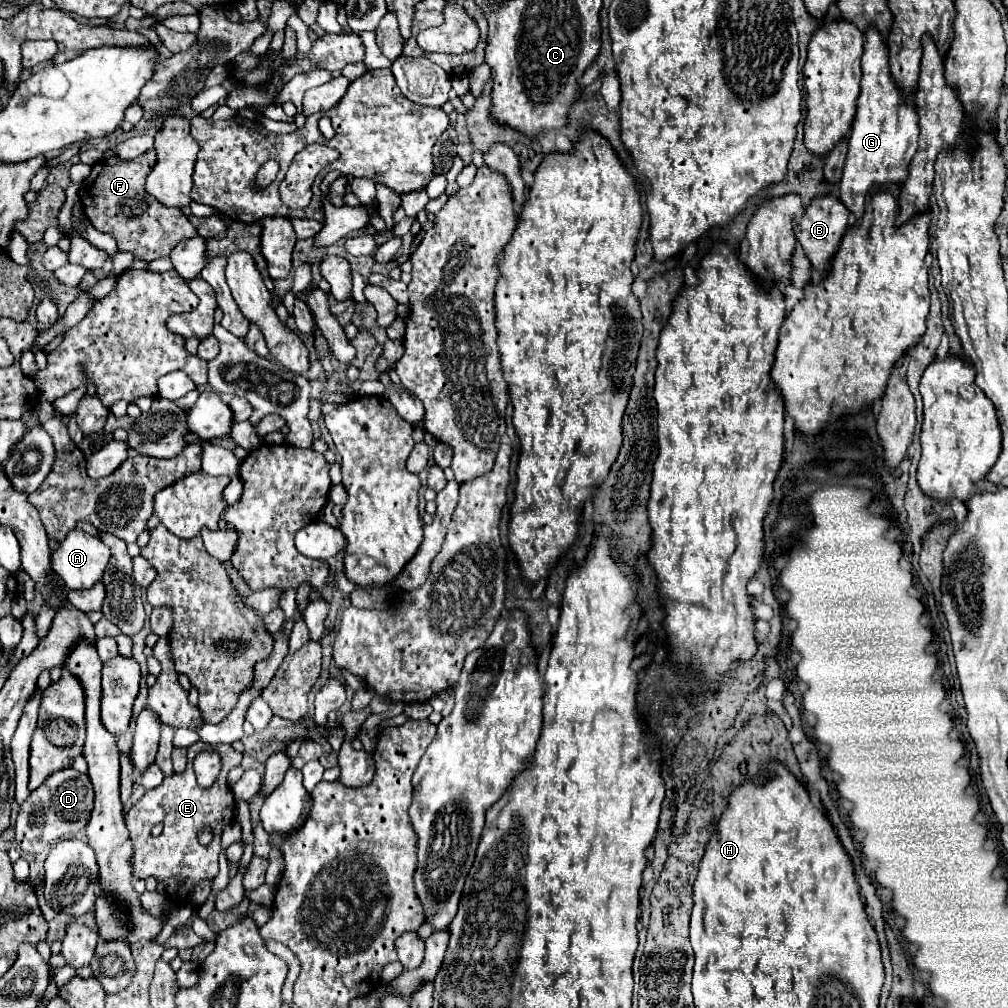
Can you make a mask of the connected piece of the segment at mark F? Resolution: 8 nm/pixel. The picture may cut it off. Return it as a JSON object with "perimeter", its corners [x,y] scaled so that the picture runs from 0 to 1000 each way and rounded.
{"perimeter":[[[146,150],[136,158],[102,158],[92,164],[90,174],[82,180],[78,195],[86,217],[94,227],[108,231],[116,237],[118,249],[130,251],[138,259],[154,259],[168,255],[170,247],[184,237],[195,235],[193,225],[180,211],[180,207],[158,203],[154,195],[144,189],[144,178],[154,164],[154,150]]]}

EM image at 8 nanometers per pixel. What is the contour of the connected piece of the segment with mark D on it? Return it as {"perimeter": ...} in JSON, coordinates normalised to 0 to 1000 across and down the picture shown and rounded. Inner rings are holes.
{"perimeter":[[[72,761],[55,765],[19,801],[15,816],[17,838],[25,846],[41,846],[51,838],[55,838],[57,834],[64,832],[64,828],[78,826],[86,818],[86,811],[90,811],[90,799],[92,799],[92,783],[84,767],[78,767]]]}

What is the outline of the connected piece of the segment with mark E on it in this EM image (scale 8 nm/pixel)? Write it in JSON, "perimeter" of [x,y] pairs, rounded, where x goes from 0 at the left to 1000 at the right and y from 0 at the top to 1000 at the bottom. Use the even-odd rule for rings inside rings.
{"perimeter":[[[201,735],[189,739],[188,745],[188,757],[182,767],[174,767],[172,771],[164,771],[164,775],[146,785],[126,807],[124,816],[132,834],[132,866],[138,872],[154,870],[164,876],[164,884],[172,896],[184,896],[189,882],[199,872],[211,872],[217,866],[217,846],[219,846],[219,826],[221,822],[231,814],[233,811],[233,791],[225,779],[225,767],[239,757],[239,747],[233,745],[229,739],[213,739],[209,741],[215,745],[221,753],[221,765],[219,771],[213,775],[209,783],[199,783],[193,779],[193,767],[191,767],[191,753],[193,747],[199,743],[205,743]],[[201,818],[211,820],[211,836],[201,842],[195,836],[195,824]],[[154,820],[160,822],[160,826],[154,830]]]}

